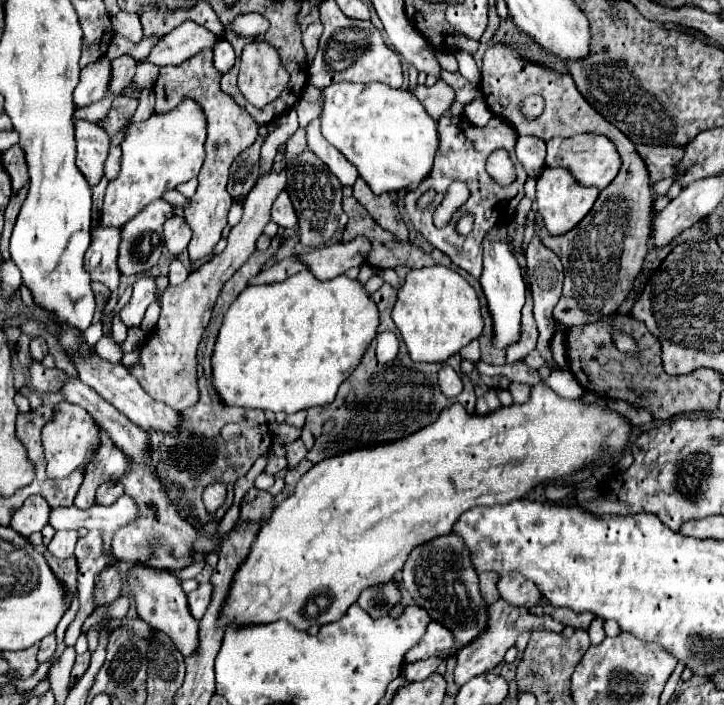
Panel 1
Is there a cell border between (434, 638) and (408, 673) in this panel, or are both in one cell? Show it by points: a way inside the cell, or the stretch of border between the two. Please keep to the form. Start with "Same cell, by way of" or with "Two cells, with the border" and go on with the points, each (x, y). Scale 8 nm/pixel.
Two cells, with the border (404, 664), (411, 664), (415, 661), (430, 659), (434, 656), (442, 658)

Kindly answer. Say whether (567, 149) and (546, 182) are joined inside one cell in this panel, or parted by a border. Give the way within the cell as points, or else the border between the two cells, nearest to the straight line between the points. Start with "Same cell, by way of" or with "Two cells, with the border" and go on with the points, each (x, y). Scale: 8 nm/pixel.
Two cells, with the border (545, 166), (559, 166), (570, 169), (577, 181), (588, 186), (597, 186), (600, 190)

